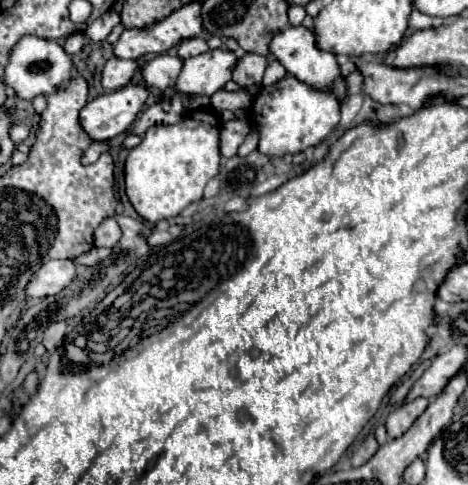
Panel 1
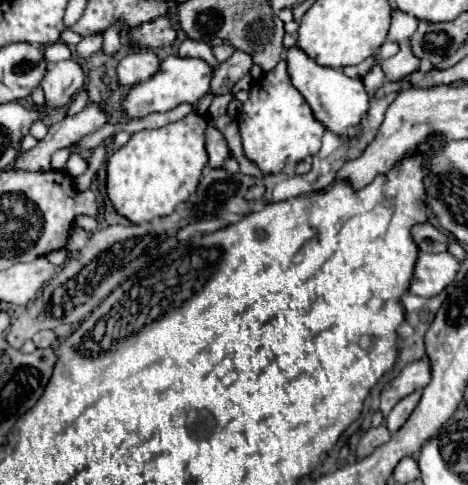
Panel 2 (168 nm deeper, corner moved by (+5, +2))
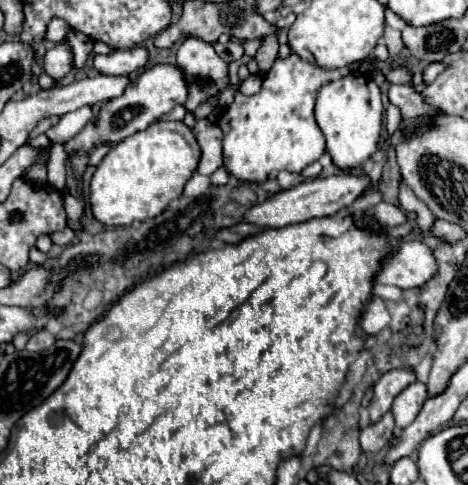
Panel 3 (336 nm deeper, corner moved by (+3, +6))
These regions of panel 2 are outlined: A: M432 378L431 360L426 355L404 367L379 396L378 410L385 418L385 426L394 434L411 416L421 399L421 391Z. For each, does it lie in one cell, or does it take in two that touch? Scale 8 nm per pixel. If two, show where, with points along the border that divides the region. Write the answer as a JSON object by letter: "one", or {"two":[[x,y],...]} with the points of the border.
{"A":{"two":[[420,391],[417,390],[406,395],[387,414],[385,419]]}}

